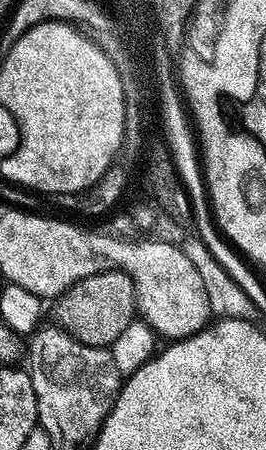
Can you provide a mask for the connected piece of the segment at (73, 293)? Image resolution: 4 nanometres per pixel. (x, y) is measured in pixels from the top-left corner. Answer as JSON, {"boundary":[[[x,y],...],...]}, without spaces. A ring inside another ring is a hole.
{"boundary":[[[102,271],[72,284],[57,297],[53,305],[53,322],[73,339],[84,345],[109,348],[136,319],[138,302],[134,296],[132,277],[123,271]]]}

